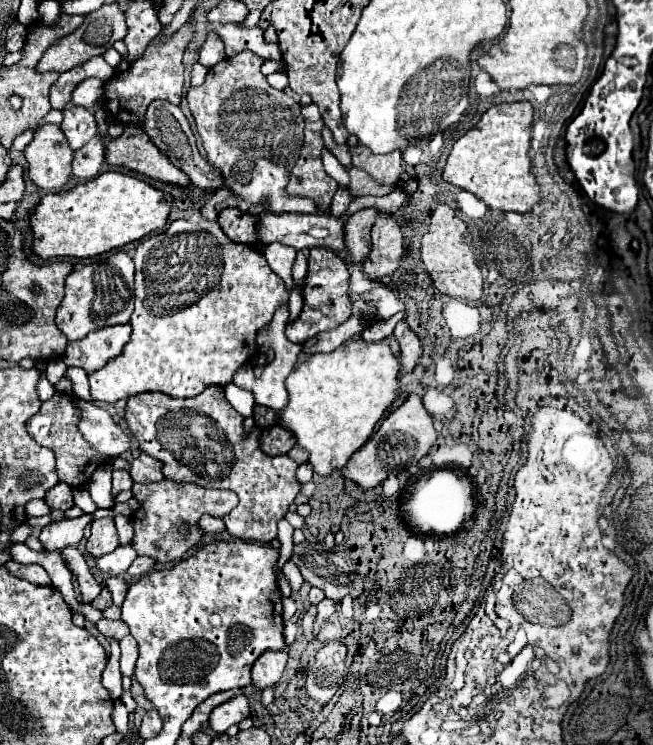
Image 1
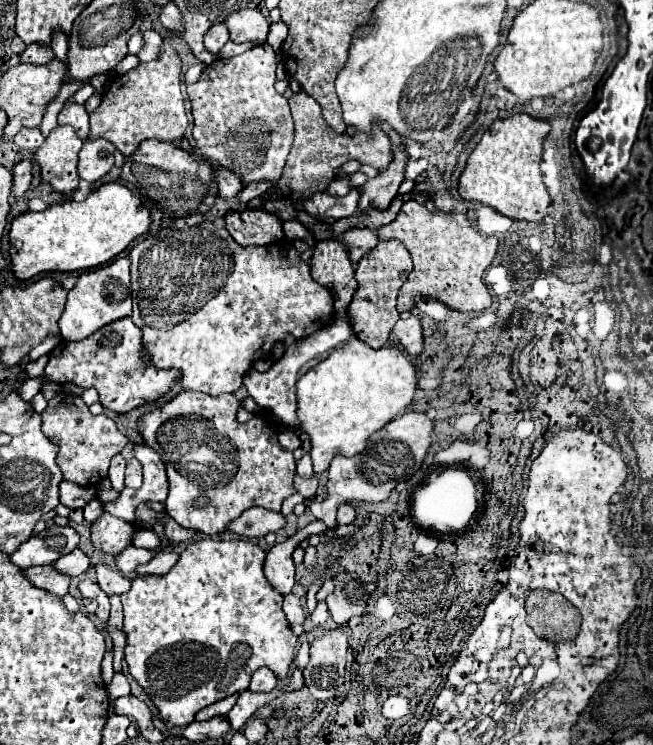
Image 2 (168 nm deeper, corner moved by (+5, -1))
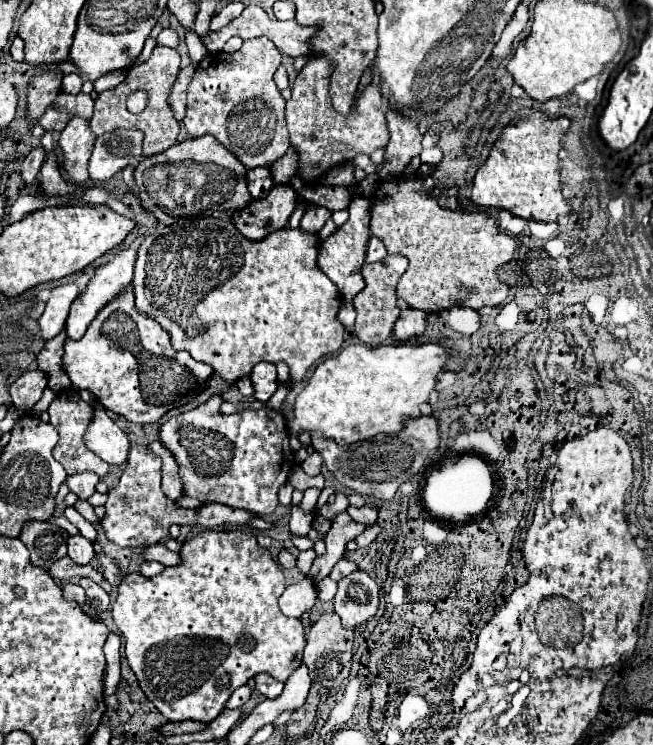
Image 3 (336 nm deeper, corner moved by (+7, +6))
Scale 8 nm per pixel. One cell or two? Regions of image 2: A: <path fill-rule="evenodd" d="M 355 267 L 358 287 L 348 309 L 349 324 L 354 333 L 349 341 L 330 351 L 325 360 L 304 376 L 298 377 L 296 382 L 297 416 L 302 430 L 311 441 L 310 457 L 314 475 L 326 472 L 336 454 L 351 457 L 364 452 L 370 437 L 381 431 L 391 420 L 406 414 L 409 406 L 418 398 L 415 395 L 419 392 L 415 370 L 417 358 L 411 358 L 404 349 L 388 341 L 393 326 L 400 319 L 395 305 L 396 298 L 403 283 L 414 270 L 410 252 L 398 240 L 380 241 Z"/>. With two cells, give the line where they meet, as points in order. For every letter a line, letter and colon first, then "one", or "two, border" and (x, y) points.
A: two, border (354, 333), (359, 339), (374, 349), (389, 343)

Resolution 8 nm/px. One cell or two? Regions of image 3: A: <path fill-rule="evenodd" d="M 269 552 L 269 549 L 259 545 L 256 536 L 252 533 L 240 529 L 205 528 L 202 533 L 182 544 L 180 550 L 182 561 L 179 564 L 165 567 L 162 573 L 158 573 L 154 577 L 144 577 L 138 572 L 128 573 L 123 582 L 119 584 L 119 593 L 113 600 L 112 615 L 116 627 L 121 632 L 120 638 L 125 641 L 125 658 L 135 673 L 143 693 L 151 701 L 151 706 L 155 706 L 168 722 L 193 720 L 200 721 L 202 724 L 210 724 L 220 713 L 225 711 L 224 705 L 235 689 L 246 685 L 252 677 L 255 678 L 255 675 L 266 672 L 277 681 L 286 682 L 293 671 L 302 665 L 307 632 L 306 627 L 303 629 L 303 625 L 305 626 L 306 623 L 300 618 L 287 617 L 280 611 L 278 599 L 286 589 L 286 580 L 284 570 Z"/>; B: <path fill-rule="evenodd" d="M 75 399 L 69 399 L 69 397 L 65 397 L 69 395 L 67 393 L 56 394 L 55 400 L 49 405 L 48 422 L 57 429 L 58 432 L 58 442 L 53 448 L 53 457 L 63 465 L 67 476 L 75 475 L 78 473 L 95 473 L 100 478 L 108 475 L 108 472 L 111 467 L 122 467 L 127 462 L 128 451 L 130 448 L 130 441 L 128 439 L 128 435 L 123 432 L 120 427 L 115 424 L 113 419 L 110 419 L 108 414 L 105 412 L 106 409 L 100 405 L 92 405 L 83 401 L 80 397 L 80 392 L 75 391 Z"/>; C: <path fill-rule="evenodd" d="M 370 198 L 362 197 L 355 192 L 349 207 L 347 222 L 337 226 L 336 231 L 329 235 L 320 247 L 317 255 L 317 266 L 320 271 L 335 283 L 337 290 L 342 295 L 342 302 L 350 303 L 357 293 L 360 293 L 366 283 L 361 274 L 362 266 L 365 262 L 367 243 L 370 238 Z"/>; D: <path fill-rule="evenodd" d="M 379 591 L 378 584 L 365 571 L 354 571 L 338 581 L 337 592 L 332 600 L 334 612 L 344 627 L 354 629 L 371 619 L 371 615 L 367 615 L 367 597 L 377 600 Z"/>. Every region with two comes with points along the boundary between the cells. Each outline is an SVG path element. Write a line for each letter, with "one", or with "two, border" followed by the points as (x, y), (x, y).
A: one
B: two, border (94, 405), (93, 416), (84, 432), (83, 439), (85, 444), (110, 467)
C: one
D: one

